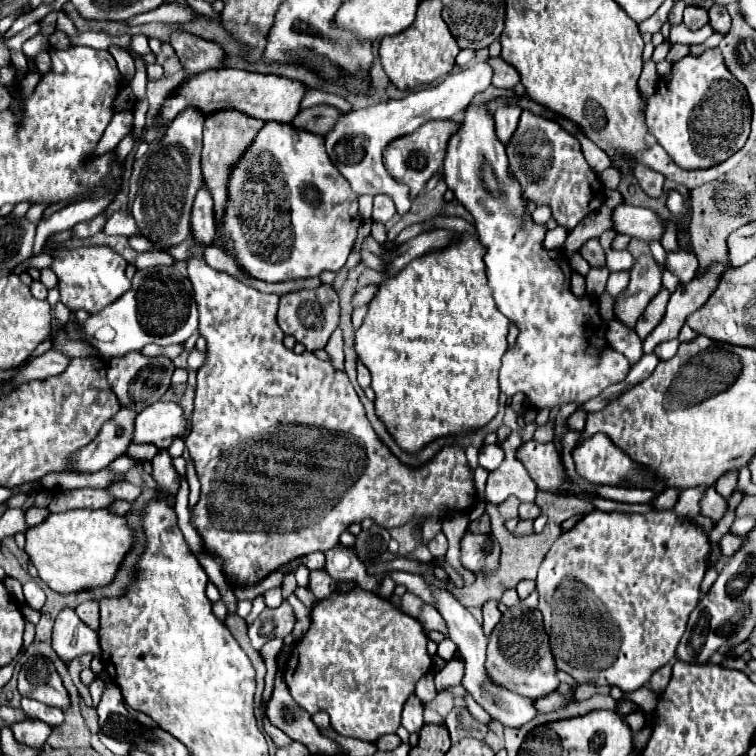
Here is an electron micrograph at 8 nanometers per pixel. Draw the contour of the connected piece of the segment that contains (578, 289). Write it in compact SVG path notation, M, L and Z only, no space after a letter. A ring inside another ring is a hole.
M575 271L571 275L570 287L571 291L573 291L576 296L583 296L587 294L585 277Z

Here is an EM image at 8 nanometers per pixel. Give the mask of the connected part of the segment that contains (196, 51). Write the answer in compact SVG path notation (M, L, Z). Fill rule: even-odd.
M181 31L171 37L171 45L173 45L177 57L181 57L179 61L183 63L189 77L193 73L201 73L205 69L219 69L221 67L223 51L213 41L205 41L201 37Z

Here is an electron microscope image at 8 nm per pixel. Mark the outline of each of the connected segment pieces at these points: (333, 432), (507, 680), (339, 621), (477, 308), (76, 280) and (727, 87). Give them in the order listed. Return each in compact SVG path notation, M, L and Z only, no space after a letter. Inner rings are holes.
M191 243L191 253L193 253L193 259L189 259L187 263L189 263L189 279L193 283L195 301L199 307L199 335L205 337L205 341L207 341L207 359L197 369L197 393L195 393L195 409L191 415L191 433L185 437L187 451L193 459L197 477L201 481L201 499L191 509L191 521L199 533L205 549L217 553L215 561L221 565L223 573L227 573L233 583L237 583L237 581L239 581L239 585L259 583L263 577L267 577L269 573L277 571L279 567L287 565L293 559L299 559L299 557L313 553L313 551L325 553L339 543L339 535L343 531L347 531L347 527L351 523L361 523L363 519L373 519L375 523L383 525L385 529L391 529L391 527L399 527L399 525L407 523L415 515L427 513L427 515L437 515L443 519L443 517L451 517L451 515L461 513L461 511L469 511L475 505L477 497L475 497L473 475L465 463L465 453L459 447L445 447L441 453L435 455L433 461L429 461L421 469L411 469L411 467L403 465L375 435L371 423L365 417L365 409L363 409L353 385L349 383L347 373L333 369L331 363L317 359L313 353L295 355L291 349L287 349L283 345L285 335L275 321L279 295L261 293L261 291L237 281L235 277L231 277L227 273L219 273L219 271L211 269L201 259L201 253L203 253L201 245Z
M521 603L509 607L501 621L489 635L487 645L487 661L485 661L489 677L523 697L545 697L559 687L557 665L551 653L549 635L543 629L543 615L539 609L527 609Z
M357 587L351 593L333 593L311 609L311 627L293 643L283 667L283 677L293 699L299 701L303 709L309 713L329 713L331 727L339 735L375 743L381 735L397 731L405 701L413 695L415 683L431 671L431 665L433 659L427 653L423 625L411 615L399 611L389 599Z
M459 235L459 239L439 251L431 251L423 257L417 257L415 261L411 261L405 269L401 269L395 277L389 277L383 285L379 285L379 291L375 295L375 299L369 303L369 311L363 319L363 325L359 327L359 331L355 333L355 351L359 355L359 359L363 361L363 365L371 371L373 377L373 391L375 391L375 413L377 417L385 423L389 435L395 439L395 443L411 455L417 455L427 443L439 439L439 437L447 437L447 435L467 435L471 431L477 431L481 427L485 427L495 415L497 415L497 405L499 405L499 383L497 383L497 373L501 367L501 357L507 351L507 329L509 329L509 319L499 313L489 283L487 283L487 275L485 275L485 263L483 263L483 255L485 251L481 249L481 243L477 241L475 235Z
M47 241L45 249L53 257L51 269L59 279L59 293L61 293L61 299L54 308L54 315L63 324L75 321L73 311L79 311L79 309L83 309L91 315L99 313L105 305L117 301L117 297L121 297L121 293L125 293L125 289L129 289L129 285L131 285L131 281L125 277L127 261L107 245L67 249L55 241Z
M719 47L707 49L701 55L687 55L673 63L671 73L657 85L655 95L649 97L645 115L649 133L681 169L707 169L725 161L745 145L751 125L751 105L745 87L725 67Z

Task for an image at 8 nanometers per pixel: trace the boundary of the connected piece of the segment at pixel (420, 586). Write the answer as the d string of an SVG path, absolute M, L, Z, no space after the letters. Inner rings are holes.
M393 571L388 575L395 581L396 584L404 585L408 591L414 593L423 602L435 607L435 600L431 596L429 589L419 574L403 571Z

